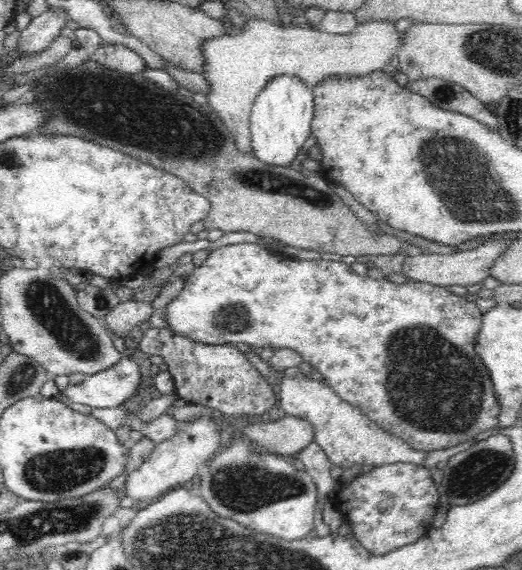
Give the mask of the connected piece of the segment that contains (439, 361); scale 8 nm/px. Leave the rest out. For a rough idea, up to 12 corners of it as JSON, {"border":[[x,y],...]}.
{"border":[[257,243],[167,304],[201,345],[290,348],[418,451],[496,426],[482,312]]}

